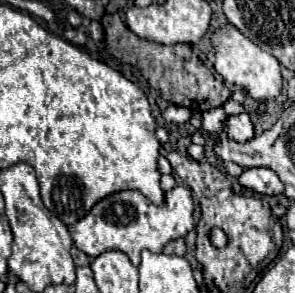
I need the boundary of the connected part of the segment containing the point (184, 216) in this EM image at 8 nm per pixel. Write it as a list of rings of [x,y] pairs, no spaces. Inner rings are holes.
[[[176,186],[166,192],[166,202],[162,206],[152,204],[138,190],[124,190],[100,200],[82,220],[78,220],[74,226],[68,226],[68,230],[74,244],[88,256],[96,258],[106,250],[120,250],[132,260],[134,266],[138,266],[142,250],[162,252],[168,242],[184,238],[194,228],[192,214],[192,192],[186,186]]]

